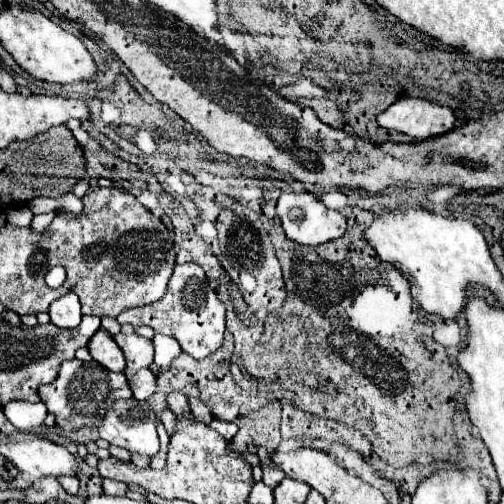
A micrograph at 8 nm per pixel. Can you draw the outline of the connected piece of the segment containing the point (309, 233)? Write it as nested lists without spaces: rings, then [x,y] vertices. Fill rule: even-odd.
[[[281,192],[279,202],[277,202],[277,216],[281,218],[285,236],[297,244],[303,246],[319,246],[323,242],[341,238],[345,234],[345,216],[337,210],[329,210],[319,198],[315,198],[315,194],[309,192]]]

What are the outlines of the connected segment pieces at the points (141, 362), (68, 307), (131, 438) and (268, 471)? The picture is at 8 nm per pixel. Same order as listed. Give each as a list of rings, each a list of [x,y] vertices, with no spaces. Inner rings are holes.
[[[117,334],[113,336],[117,346],[123,350],[129,368],[125,368],[127,376],[137,374],[141,368],[149,368],[153,364],[153,342],[141,338],[137,334]]]
[[[69,292],[55,300],[49,308],[51,322],[59,328],[77,328],[81,324],[81,304],[77,294]]]
[[[131,398],[131,400],[117,400],[111,406],[111,410],[107,412],[107,416],[103,418],[99,426],[99,434],[109,444],[127,448],[131,454],[153,458],[159,452],[159,436],[157,436],[155,426],[157,426],[157,416],[153,416],[151,406],[147,402],[139,402]]]
[[[261,466],[261,468],[263,468],[263,484],[267,484],[269,488],[275,488],[285,478],[283,470],[279,468],[269,468],[269,466]]]

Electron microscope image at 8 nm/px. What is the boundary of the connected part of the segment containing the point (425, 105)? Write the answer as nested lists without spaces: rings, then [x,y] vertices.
[[[409,96],[399,98],[385,112],[377,116],[377,124],[381,128],[397,130],[401,134],[411,136],[413,140],[441,136],[453,130],[455,122],[457,118],[451,108],[439,106],[423,98],[409,98]]]

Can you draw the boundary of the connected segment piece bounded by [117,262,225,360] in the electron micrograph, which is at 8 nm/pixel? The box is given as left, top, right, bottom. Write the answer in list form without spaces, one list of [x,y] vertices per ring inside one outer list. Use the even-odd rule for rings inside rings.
[[[187,262],[187,264],[177,264],[173,270],[173,276],[169,280],[169,288],[165,296],[159,302],[141,306],[141,308],[131,308],[125,310],[117,316],[119,324],[131,324],[133,328],[137,326],[149,326],[159,334],[173,336],[183,352],[191,354],[197,360],[203,360],[205,356],[213,354],[221,344],[223,344],[223,332],[225,332],[225,306],[217,298],[215,290],[209,288],[207,276],[201,266]]]

